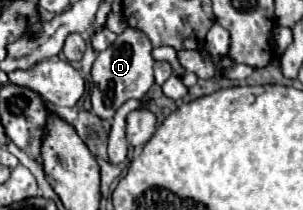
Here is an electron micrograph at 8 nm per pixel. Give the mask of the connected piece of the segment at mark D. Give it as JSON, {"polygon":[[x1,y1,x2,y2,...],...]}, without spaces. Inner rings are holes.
{"polygon":[[126,28,110,48,104,52,98,52,94,66,92,66,92,80,94,80,94,90,92,90,92,110,106,120,112,120,116,110,126,102,126,100,140,100,150,86,154,84,152,68,154,68,154,58,150,56,152,44,148,36,140,30]]}

